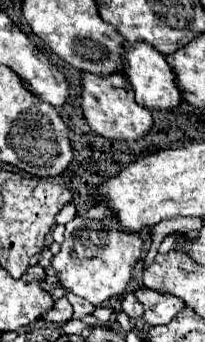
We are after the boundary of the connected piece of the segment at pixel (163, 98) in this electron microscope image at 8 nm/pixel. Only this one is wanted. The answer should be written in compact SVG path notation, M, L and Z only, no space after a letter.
M145 42L129 44L129 54L125 56L123 64L125 64L127 80L135 88L135 100L139 102L139 106L145 106L151 110L173 110L181 104L183 96L175 82L175 74L169 68L165 56L159 54L159 50L155 50L153 46L149 46Z

